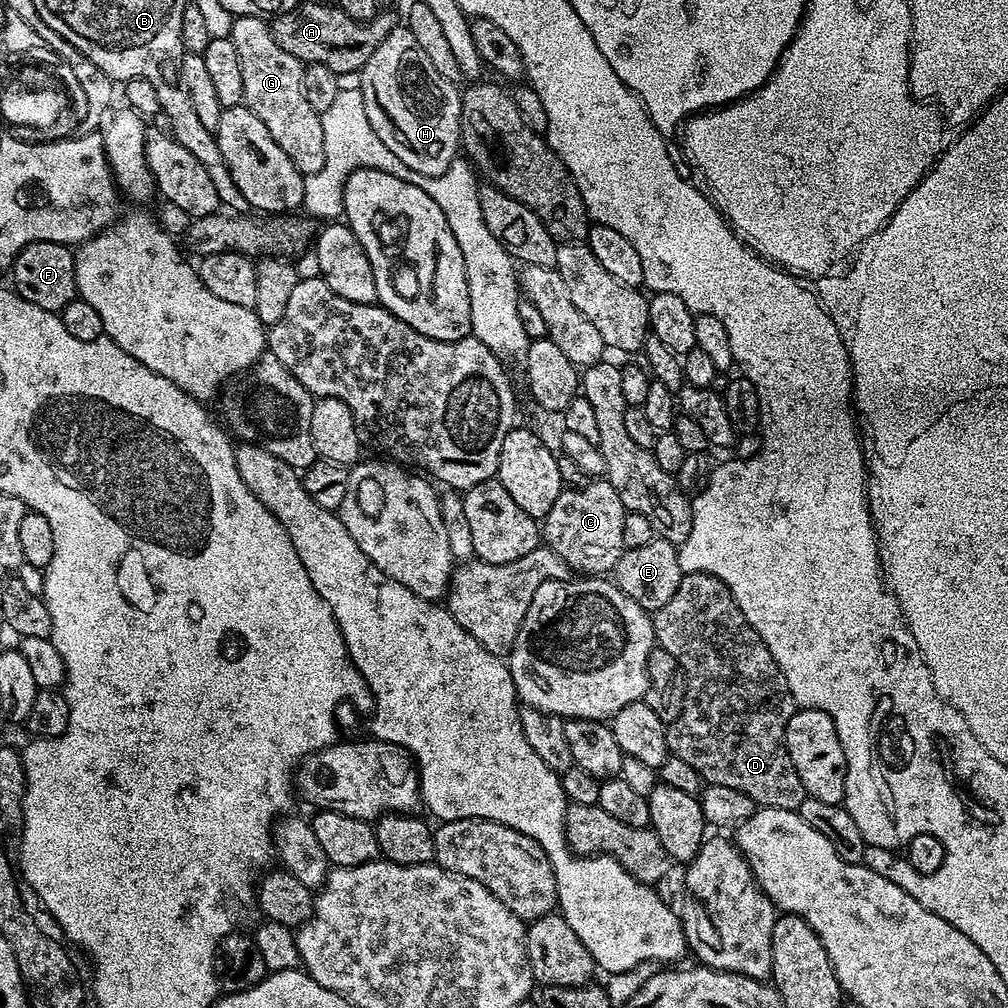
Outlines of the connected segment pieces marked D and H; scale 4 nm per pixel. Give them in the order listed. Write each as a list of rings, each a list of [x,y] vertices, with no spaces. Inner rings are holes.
[[[689,572],[678,582],[678,590],[674,590],[674,598],[670,598],[670,602],[666,602],[666,606],[659,608],[652,616],[652,628],[656,631],[656,644],[670,654],[674,654],[674,658],[680,663],[680,668],[686,677],[682,714],[678,714],[676,721],[667,725],[666,728],[669,753],[682,758],[682,762],[687,762],[689,766],[694,766],[694,770],[698,770],[701,781],[707,782],[709,785],[730,786],[734,790],[740,790],[748,795],[756,806],[790,810],[791,812],[800,809],[802,802],[806,799],[806,793],[802,786],[802,778],[798,778],[798,770],[794,770],[794,762],[790,762],[790,754],[786,750],[786,742],[784,741],[786,722],[790,722],[792,717],[794,701],[788,689],[786,678],[782,674],[778,662],[774,662],[766,642],[762,642],[762,638],[750,626],[750,622],[746,622],[742,610],[738,610],[738,606],[732,597],[732,589],[728,588],[718,578],[714,578],[705,572]]]
[[[398,26],[370,54],[370,62],[360,69],[361,86],[360,92],[366,106],[366,116],[370,120],[370,125],[381,138],[382,142],[390,148],[395,157],[400,158],[410,166],[410,170],[418,170],[418,174],[427,176],[441,176],[446,174],[450,162],[458,158],[462,145],[460,142],[460,98],[461,89],[457,85],[446,82],[438,70],[434,70],[434,65],[430,63],[430,58],[426,58],[426,53],[422,51],[422,46],[418,46],[418,41],[414,39],[414,34],[408,32],[407,27]]]

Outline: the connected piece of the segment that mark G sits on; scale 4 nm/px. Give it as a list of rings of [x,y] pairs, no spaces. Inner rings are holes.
[[[237,16],[232,21],[234,50],[238,53],[238,63],[242,66],[242,90],[244,104],[270,130],[270,138],[282,146],[286,158],[303,176],[317,174],[325,165],[325,139],[322,132],[321,113],[306,102],[302,90],[304,65],[294,54],[282,50],[274,42],[269,21],[263,16]]]

